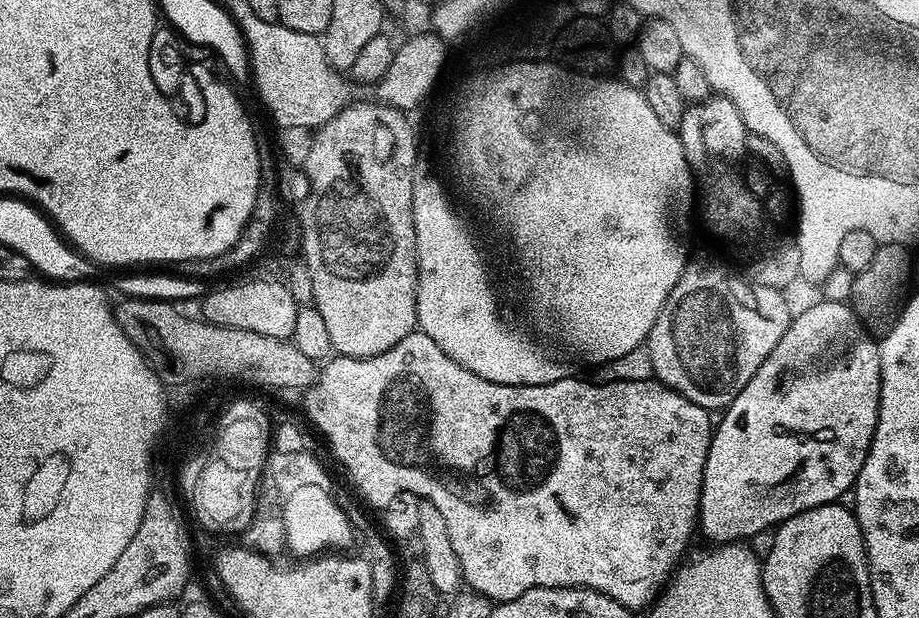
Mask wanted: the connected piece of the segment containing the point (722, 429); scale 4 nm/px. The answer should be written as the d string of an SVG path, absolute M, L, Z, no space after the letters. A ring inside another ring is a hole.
M820 300L809 306L805 312L797 311L792 317L782 342L770 350L770 358L758 366L758 374L734 398L730 407L723 409L724 416L715 425L706 458L706 470L700 495L700 514L698 517L699 535L712 540L713 545L734 544L747 541L754 534L775 529L784 521L794 518L799 512L817 508L823 504L835 504L840 495L855 489L856 479L866 462L868 452L872 449L872 439L876 433L876 423L880 421L880 344L872 341L869 329L861 324L860 317L852 311L847 303L840 300Z

